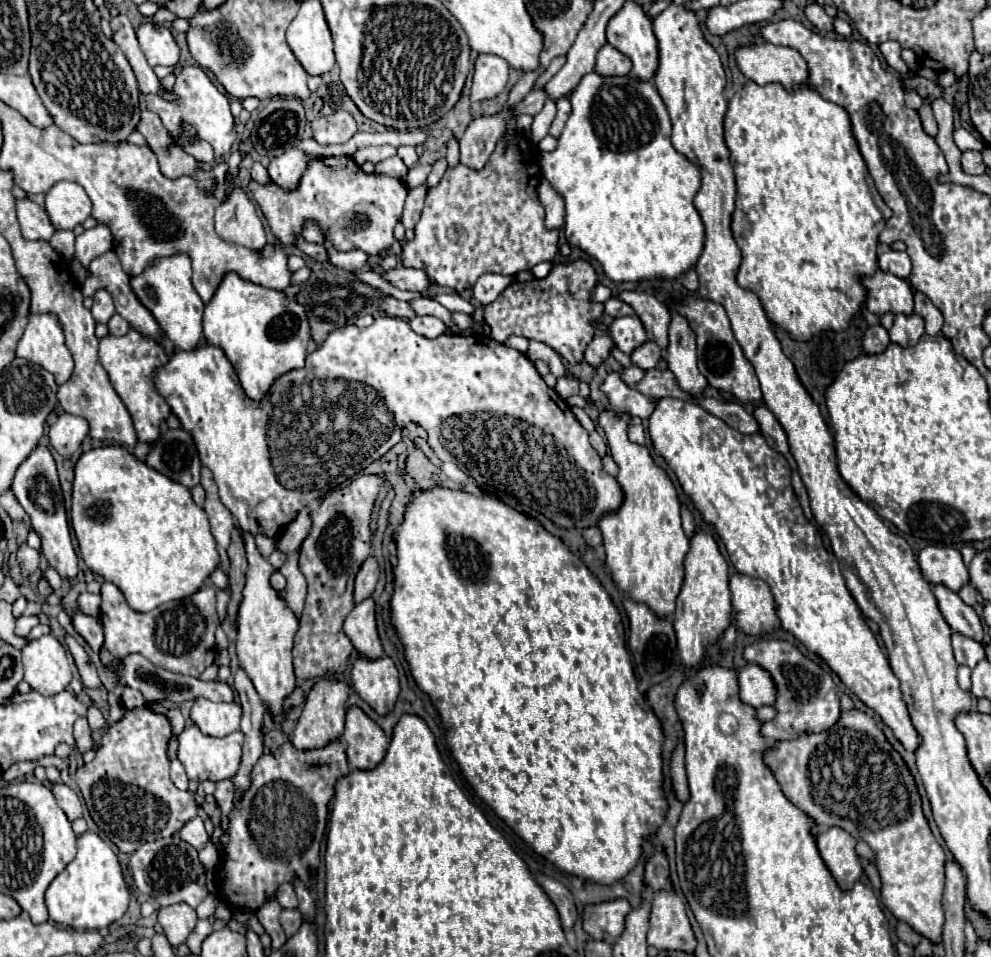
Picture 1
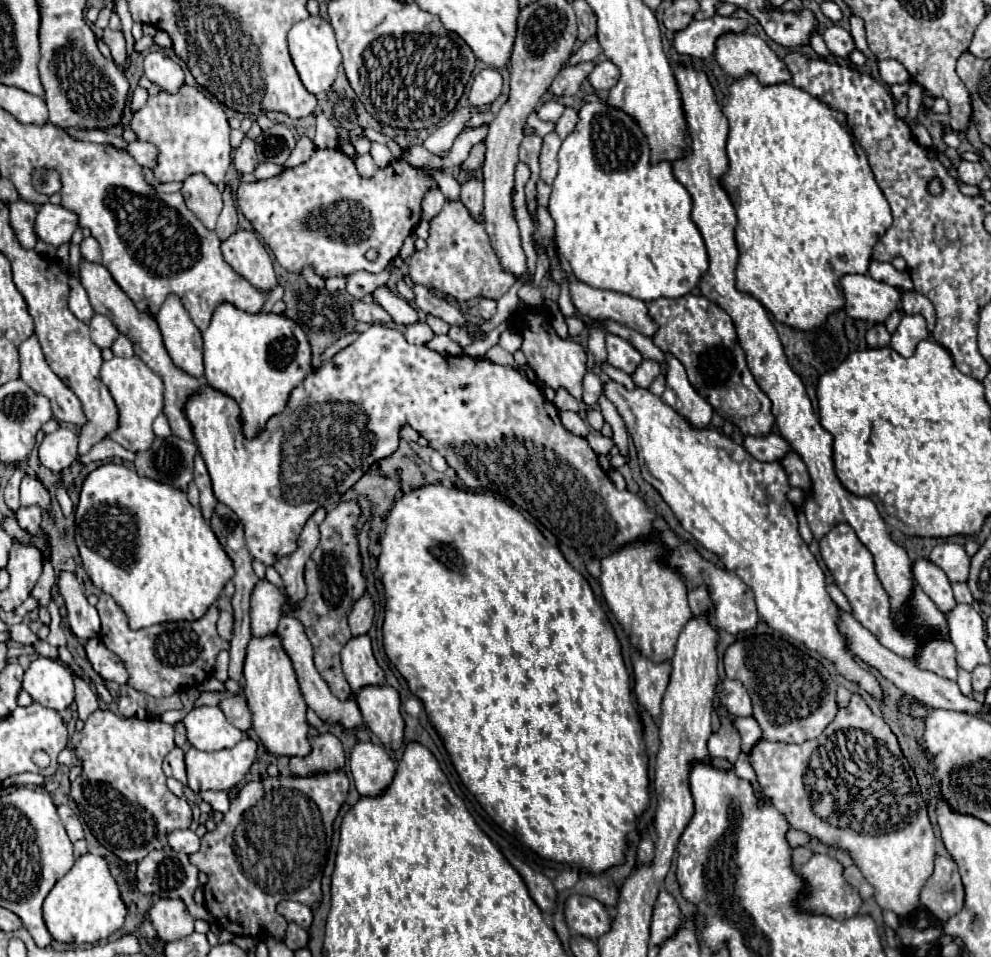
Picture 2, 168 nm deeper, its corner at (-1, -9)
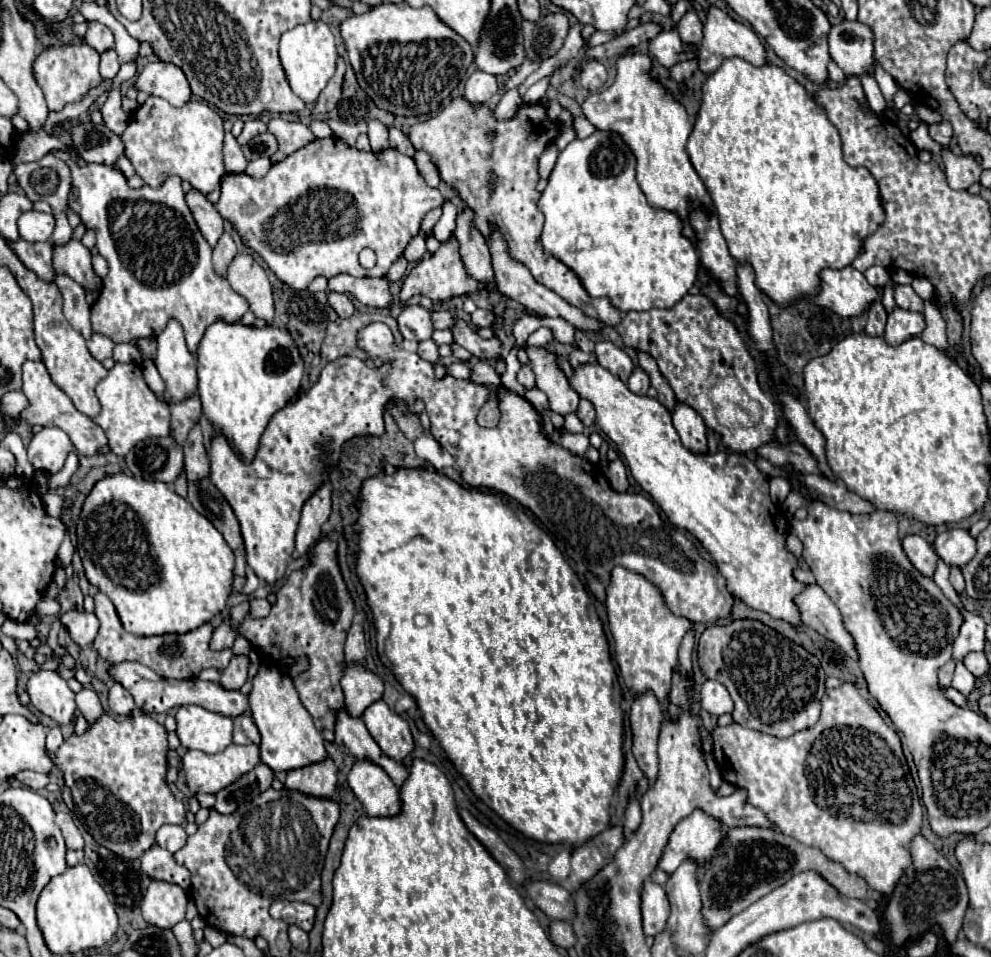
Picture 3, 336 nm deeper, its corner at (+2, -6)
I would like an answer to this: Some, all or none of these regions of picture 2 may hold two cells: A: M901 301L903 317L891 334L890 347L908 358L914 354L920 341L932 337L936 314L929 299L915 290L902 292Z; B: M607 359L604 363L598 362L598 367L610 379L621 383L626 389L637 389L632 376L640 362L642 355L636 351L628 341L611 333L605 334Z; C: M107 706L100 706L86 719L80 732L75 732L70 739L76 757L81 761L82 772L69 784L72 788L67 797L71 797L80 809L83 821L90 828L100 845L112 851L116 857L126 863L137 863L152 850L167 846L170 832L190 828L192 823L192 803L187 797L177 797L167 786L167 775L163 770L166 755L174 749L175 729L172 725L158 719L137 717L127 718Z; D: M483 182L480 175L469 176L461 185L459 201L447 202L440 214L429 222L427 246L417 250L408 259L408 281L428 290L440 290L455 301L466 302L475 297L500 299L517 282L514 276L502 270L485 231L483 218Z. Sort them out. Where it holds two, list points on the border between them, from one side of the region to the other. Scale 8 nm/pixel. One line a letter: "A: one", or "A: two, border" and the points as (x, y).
A: two, border (903, 314), (919, 314), (924, 319), (926, 328), (930, 332)
B: two, border (605, 362), (623, 370), (630, 376)
C: one
D: two, border (461, 199), (461, 203), (475, 219), (480, 215), (482, 216)

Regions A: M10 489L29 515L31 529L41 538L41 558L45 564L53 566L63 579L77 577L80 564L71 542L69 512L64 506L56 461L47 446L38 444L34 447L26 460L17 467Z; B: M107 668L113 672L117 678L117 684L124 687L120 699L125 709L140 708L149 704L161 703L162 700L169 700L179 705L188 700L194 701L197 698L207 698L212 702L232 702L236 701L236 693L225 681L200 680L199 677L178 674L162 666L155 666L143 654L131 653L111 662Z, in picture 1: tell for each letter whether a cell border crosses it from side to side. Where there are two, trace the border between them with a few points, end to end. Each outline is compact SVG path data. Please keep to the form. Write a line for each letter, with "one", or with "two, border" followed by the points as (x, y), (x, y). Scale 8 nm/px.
A: one
B: two, border (124, 687), (135, 688), (147, 704)

